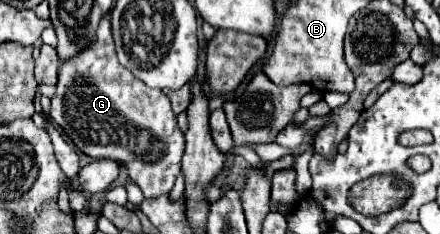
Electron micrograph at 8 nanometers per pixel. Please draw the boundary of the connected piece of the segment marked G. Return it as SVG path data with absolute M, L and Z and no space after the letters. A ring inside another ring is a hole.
M106 17L100 21L94 43L82 55L60 63L50 117L88 157L118 159L144 197L158 197L174 187L184 155L184 135L176 125L168 97L140 83L118 63Z

